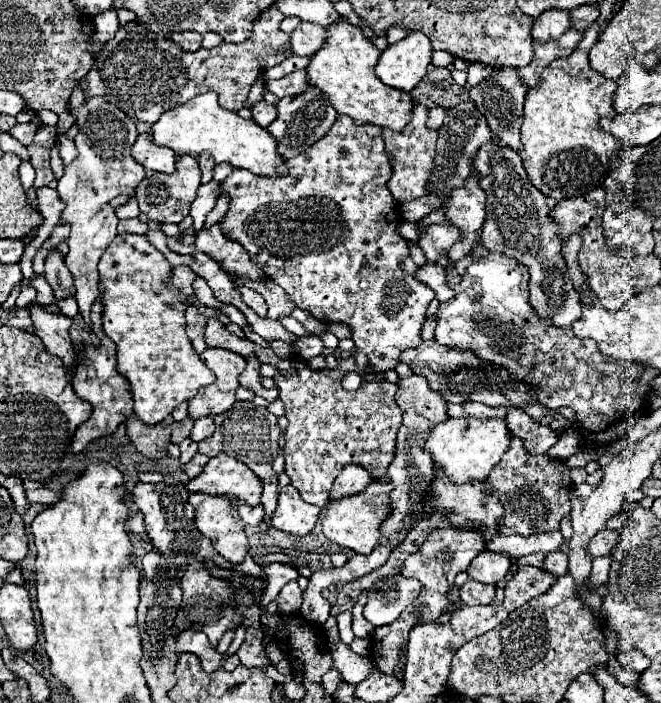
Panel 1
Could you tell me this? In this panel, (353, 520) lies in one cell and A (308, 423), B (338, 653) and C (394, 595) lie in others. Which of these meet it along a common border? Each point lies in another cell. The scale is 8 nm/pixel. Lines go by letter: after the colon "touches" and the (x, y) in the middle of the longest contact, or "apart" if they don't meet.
A: touches (380, 481)
B: apart
C: apart

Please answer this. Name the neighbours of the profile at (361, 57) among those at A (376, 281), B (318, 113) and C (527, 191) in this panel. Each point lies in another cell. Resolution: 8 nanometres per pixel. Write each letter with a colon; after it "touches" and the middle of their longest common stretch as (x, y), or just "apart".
A: touches (361, 123)
B: touches (326, 95)
C: apart

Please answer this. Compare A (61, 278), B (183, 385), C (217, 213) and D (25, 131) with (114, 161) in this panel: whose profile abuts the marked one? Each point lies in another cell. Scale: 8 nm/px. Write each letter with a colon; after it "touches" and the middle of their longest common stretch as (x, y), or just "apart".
A: touches (70, 275)
B: touches (98, 262)
C: apart
D: apart

